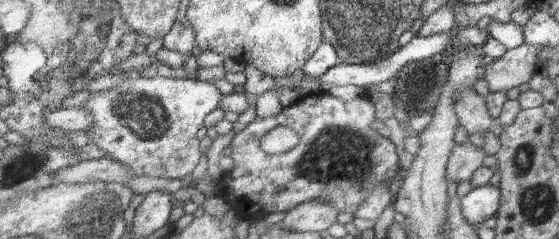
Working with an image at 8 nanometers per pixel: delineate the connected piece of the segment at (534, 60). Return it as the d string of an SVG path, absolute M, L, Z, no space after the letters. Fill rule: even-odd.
M526 42L487 64L485 81L491 92L505 92L524 85L538 72L541 47Z

